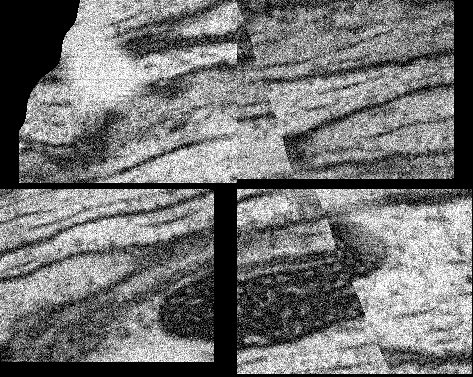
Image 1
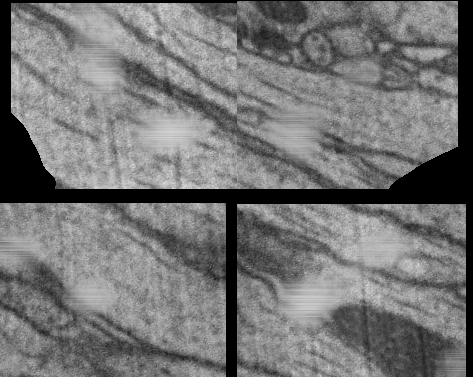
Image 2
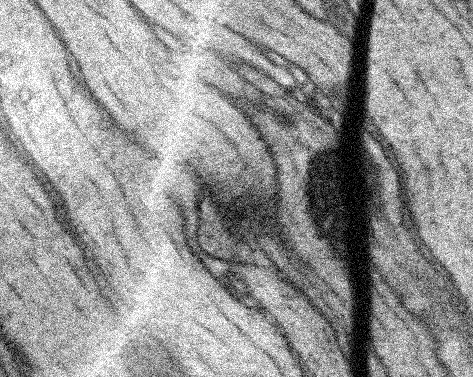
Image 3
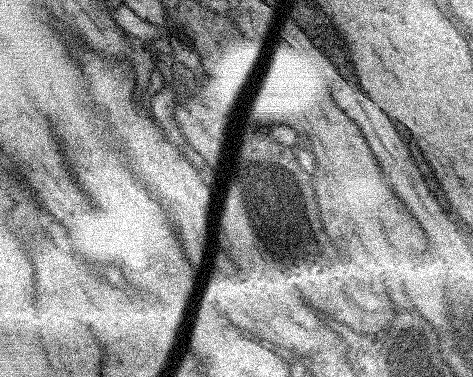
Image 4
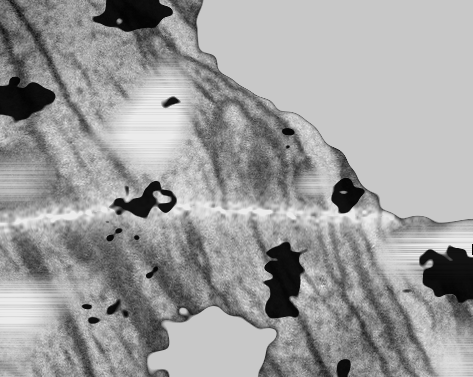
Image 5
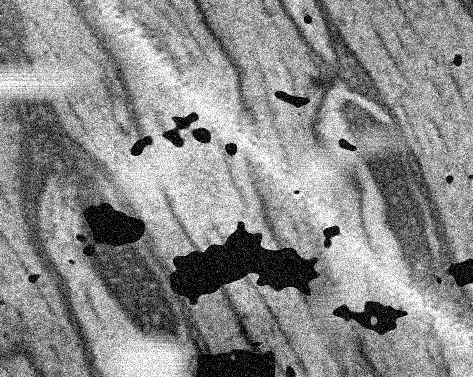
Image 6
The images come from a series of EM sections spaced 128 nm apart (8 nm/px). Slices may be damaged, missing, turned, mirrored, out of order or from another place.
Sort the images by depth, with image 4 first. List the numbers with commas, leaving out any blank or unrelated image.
4, 2, 3, 5, 6, 1

